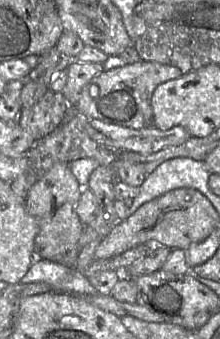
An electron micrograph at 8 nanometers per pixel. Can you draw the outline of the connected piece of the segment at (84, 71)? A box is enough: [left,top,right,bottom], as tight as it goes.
[61,59,104,107]

